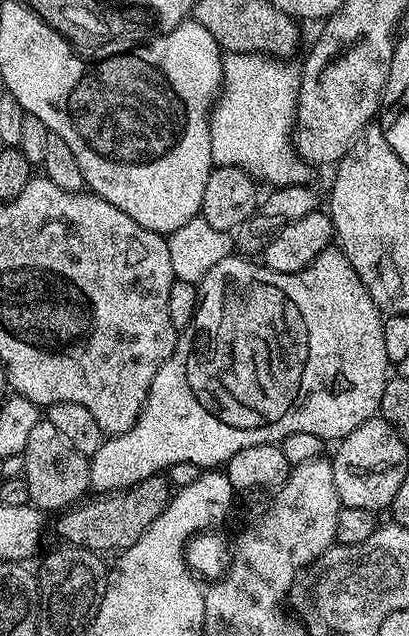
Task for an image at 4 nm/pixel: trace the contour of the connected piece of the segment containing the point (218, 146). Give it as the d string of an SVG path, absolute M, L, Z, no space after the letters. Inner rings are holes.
M227 54L222 60L222 90L210 117L210 144L212 157L219 167L243 167L255 180L267 179L274 187L305 183L311 177L311 168L296 158L292 148L294 109L298 104L299 72L286 61L277 61L265 55Z

